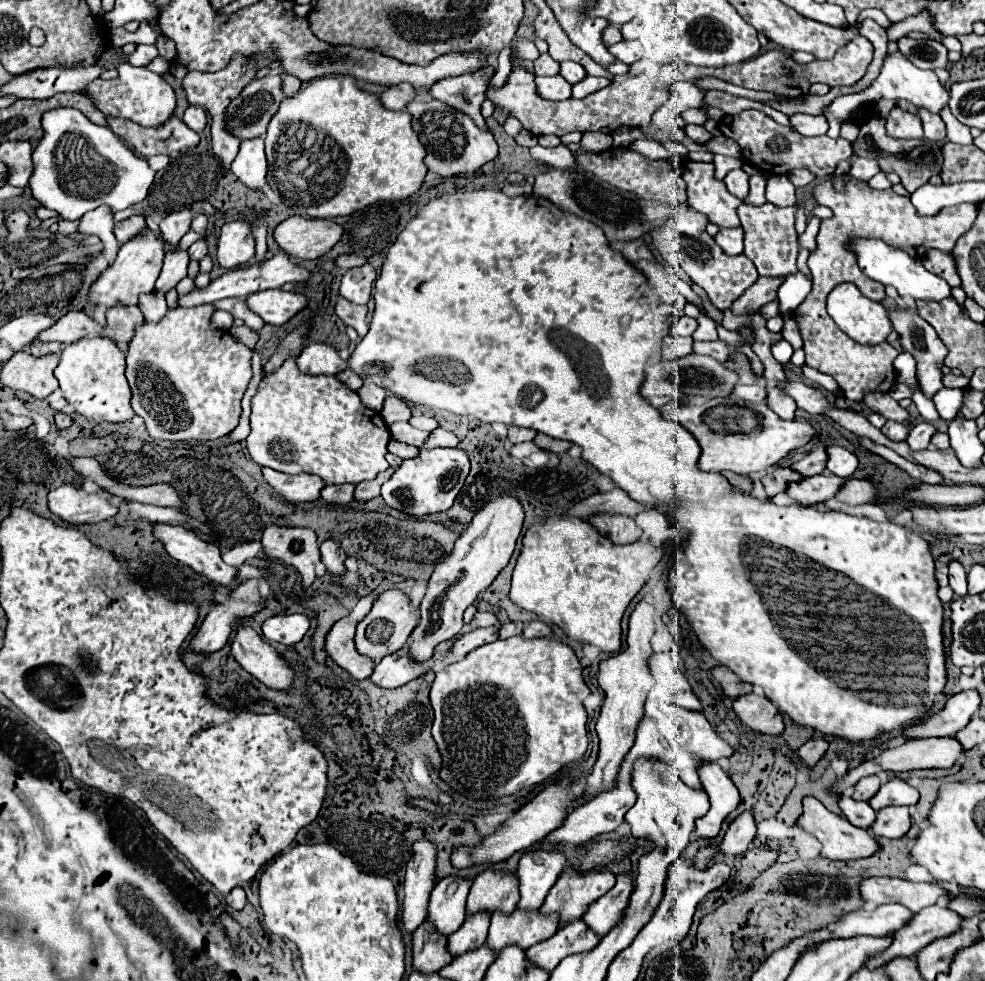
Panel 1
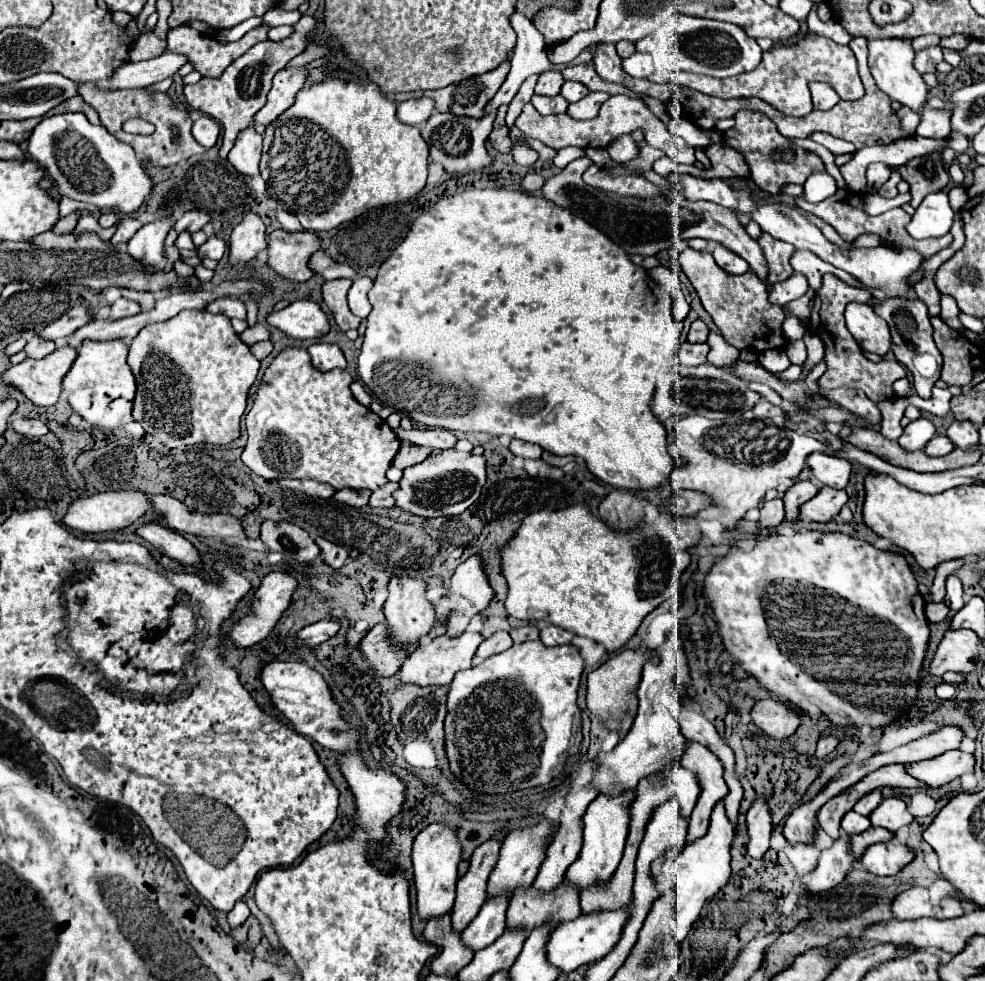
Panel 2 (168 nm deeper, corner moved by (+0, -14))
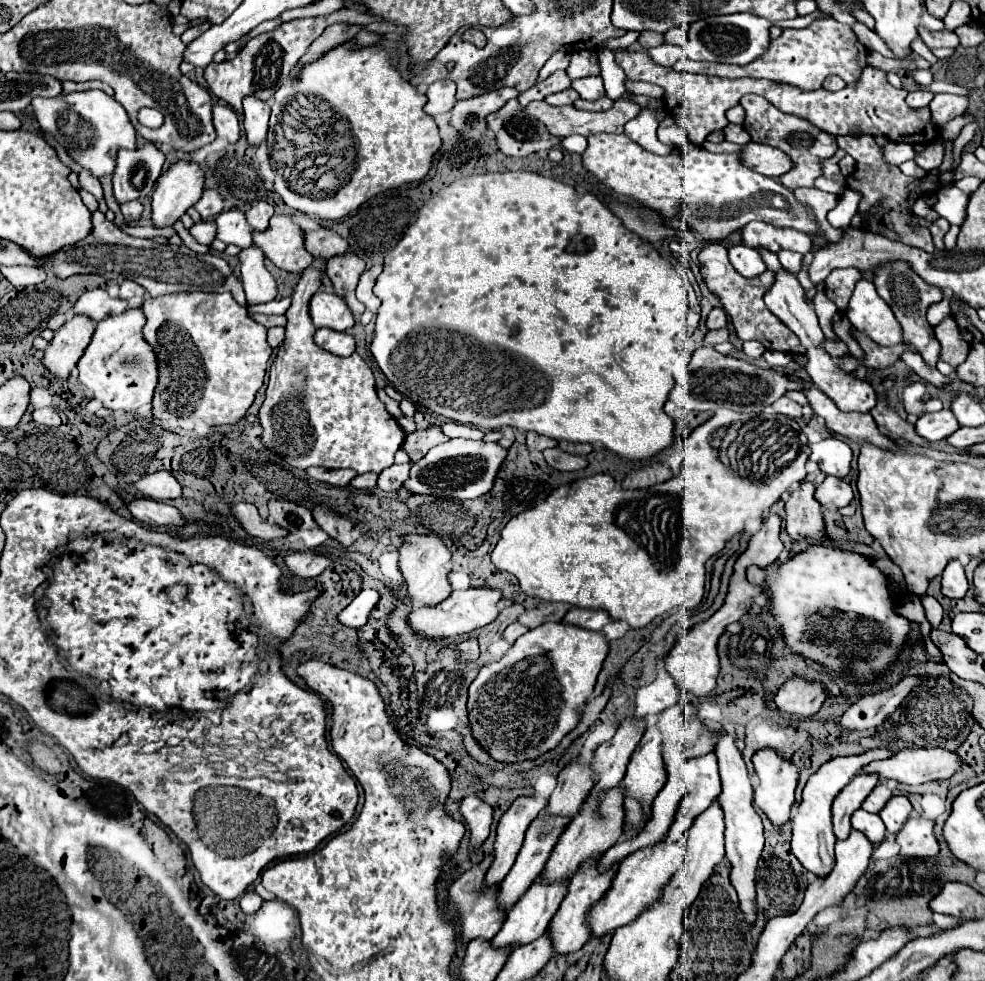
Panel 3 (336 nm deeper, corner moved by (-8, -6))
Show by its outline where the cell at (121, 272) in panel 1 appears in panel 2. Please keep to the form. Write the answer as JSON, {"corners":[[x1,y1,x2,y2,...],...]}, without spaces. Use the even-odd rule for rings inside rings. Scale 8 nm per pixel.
{"corners":[[161,218,157,222,145,224,137,234,129,240,127,252,137,260,145,272,157,272,161,268,161,262,165,260,165,236,171,230,171,222]]}

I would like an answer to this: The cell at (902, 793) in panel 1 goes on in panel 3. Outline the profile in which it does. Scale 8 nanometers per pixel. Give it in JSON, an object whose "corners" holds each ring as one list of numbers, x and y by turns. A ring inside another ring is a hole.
{"corners":[[893,796,887,802,887,806,881,810,879,816,881,816,887,832,889,834,897,834,903,828,903,824,907,822,911,810,913,810,911,808,911,802,905,796]]}

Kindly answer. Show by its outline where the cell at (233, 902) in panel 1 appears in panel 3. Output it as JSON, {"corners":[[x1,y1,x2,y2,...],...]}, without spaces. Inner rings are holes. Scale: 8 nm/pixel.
{"corners":[[255,890,245,892,243,898,241,898,241,910,243,910,245,914,255,914,255,912,261,908,261,904,263,904,263,898,261,898]]}

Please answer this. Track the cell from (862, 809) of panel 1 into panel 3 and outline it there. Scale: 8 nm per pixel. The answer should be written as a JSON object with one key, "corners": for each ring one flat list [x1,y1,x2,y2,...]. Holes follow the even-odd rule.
{"corners":[[857,810,851,816,851,828,863,832,871,844,879,844,885,838,885,824,877,814,869,814,865,810]]}

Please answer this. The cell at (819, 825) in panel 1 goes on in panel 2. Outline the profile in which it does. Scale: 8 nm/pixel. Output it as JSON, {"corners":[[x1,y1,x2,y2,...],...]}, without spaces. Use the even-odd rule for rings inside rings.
{"corners":[[891,840,869,846,857,862,861,862,861,866,865,866,865,870,873,872,875,876,891,876,897,874,911,860,913,852,899,840]]}

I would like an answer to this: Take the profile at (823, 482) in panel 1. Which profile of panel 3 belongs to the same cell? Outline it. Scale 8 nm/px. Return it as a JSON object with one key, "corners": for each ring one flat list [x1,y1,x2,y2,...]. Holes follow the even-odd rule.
{"corners":[[827,476,823,480,823,484,817,486,815,498,823,504,823,506,835,506,835,508,843,508,853,500,853,490,851,486,841,480,841,478,833,478]]}

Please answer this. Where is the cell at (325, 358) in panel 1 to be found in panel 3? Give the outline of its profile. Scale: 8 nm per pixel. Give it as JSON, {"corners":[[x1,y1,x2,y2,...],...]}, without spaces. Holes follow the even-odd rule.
{"corners":[[317,328,315,344,337,356,351,356,355,352,355,340,349,334,331,328]]}

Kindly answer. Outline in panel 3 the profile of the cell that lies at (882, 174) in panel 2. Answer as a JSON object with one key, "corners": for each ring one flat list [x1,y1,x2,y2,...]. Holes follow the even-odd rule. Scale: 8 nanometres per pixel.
{"corners":[[889,142,885,148,885,158,889,164,899,166,905,160,915,158,915,146,907,144,907,142]]}

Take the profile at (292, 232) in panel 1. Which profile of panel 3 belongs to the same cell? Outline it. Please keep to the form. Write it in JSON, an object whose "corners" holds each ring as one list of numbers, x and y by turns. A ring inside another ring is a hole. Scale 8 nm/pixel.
{"corners":[[273,216,267,230,253,230,251,236,253,244,281,270,301,274,313,262,313,256,303,246,301,228,289,216]]}

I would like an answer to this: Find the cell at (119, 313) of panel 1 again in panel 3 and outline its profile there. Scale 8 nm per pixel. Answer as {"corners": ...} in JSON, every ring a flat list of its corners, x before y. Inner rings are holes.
{"corners":[[123,280,121,282,119,296,123,300,139,300,139,298,143,298,143,294,145,294,145,288,139,286,137,282,133,282,133,280]]}

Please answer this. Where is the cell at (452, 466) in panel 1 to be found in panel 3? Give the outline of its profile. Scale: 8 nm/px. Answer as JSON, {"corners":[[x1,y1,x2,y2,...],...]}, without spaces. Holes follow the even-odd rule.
{"corners":[[455,438,431,448,419,462,415,462,405,488,413,494,433,494,439,498,479,498,491,490,505,456,507,450,501,444]]}

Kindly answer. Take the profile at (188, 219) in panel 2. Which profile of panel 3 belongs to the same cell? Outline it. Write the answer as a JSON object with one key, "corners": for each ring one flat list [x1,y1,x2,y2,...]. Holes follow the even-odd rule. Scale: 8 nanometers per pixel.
{"corners":[[205,190,201,200,195,204,199,212,221,212,223,210,223,198,217,194,217,190]]}

